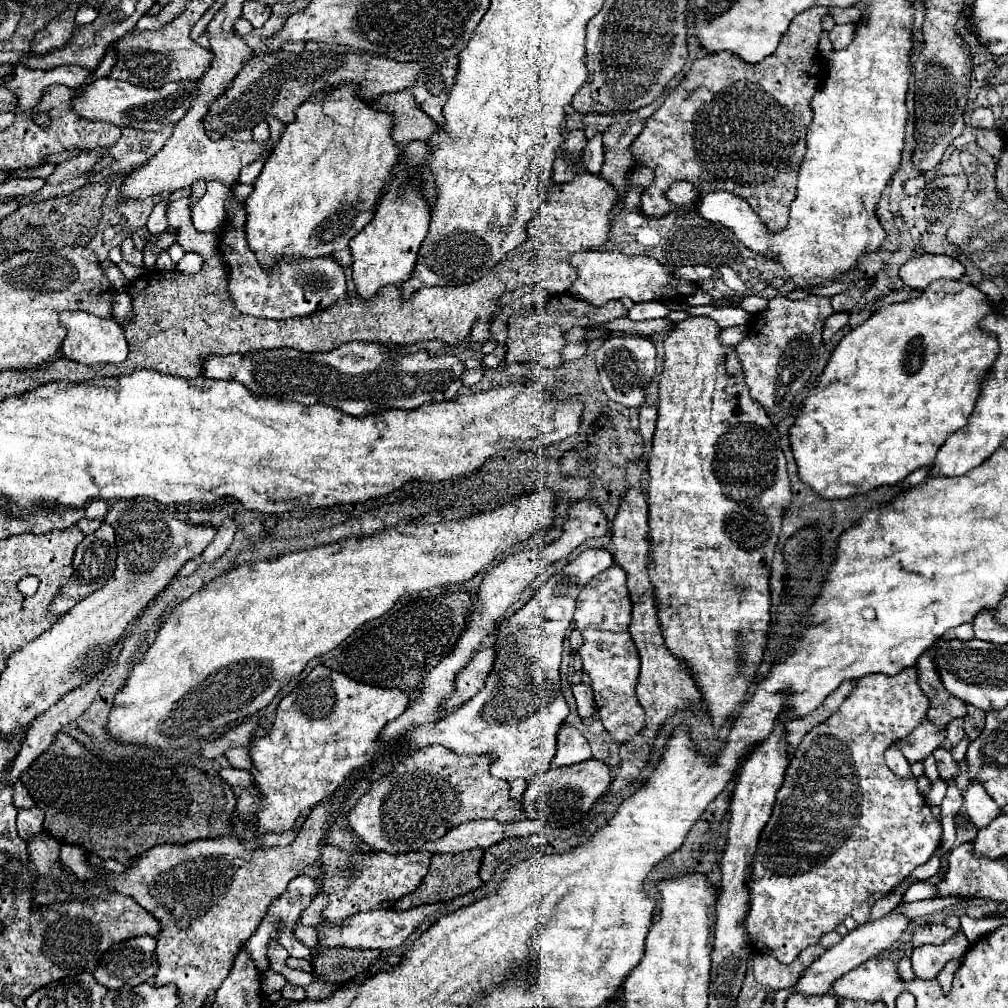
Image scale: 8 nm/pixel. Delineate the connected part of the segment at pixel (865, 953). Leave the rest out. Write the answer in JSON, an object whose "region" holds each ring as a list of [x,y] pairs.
{"region":[[[890,912],[890,914],[886,914],[884,918],[880,918],[880,920],[872,922],[872,924],[858,926],[856,930],[848,932],[848,934],[842,938],[840,944],[828,948],[822,956],[818,956],[818,958],[800,974],[800,978],[792,984],[792,990],[794,990],[796,994],[802,994],[802,996],[814,996],[814,994],[820,994],[820,996],[822,996],[822,994],[828,994],[828,992],[832,990],[832,984],[834,984],[840,976],[844,976],[846,972],[850,972],[852,968],[860,966],[860,962],[864,962],[864,960],[868,960],[868,958],[874,958],[874,956],[878,956],[880,952],[888,950],[888,948],[904,934],[906,928],[908,928],[908,920],[906,920],[904,916],[900,916],[900,914],[896,914],[896,912]]]}

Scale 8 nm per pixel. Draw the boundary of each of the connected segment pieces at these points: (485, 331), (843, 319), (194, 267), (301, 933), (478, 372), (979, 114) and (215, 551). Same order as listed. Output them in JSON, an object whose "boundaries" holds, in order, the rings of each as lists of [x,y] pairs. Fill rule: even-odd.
{"boundaries":[[[[478,322],[464,342],[482,342],[482,340],[488,340],[488,338],[490,338],[490,324],[488,322]]],[[[836,312],[826,318],[824,322],[824,340],[830,340],[842,326],[848,324],[848,314],[846,312]]],[[[186,254],[178,264],[176,264],[176,270],[178,272],[198,272],[202,268],[202,258],[198,254]]],[[[304,924],[296,926],[294,936],[296,936],[302,944],[306,944],[308,948],[318,948],[318,942],[316,942],[316,932],[314,932],[314,928],[312,928],[312,926],[304,926]]],[[[466,360],[464,362],[464,366],[466,366],[466,370],[464,370],[464,374],[462,374],[462,384],[464,386],[472,386],[474,382],[478,382],[480,378],[482,378],[482,372],[484,372],[484,368],[482,368],[482,364],[478,362],[478,360]]],[[[976,108],[968,120],[968,126],[974,126],[974,128],[984,128],[984,130],[994,130],[994,132],[1002,132],[996,128],[996,122],[994,122],[994,114],[990,108]]],[[[234,514],[234,516],[228,518],[228,522],[222,524],[222,528],[218,530],[212,544],[204,550],[204,554],[202,554],[204,562],[214,562],[216,558],[220,558],[228,550],[228,546],[232,544],[232,538],[234,538],[236,530],[238,530],[238,516]]]]}

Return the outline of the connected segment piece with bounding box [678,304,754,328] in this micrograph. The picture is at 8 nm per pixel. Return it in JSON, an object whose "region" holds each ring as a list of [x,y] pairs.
{"region":[[[678,304],[678,310],[688,310],[690,314],[706,314],[718,322],[720,328],[728,326],[747,325],[750,318],[754,316],[738,306],[724,306],[724,308],[714,308],[712,304],[708,306],[688,306],[688,304]]]}

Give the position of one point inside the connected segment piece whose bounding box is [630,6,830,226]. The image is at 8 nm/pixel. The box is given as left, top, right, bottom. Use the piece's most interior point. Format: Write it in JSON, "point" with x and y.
{"point":[730,125]}

